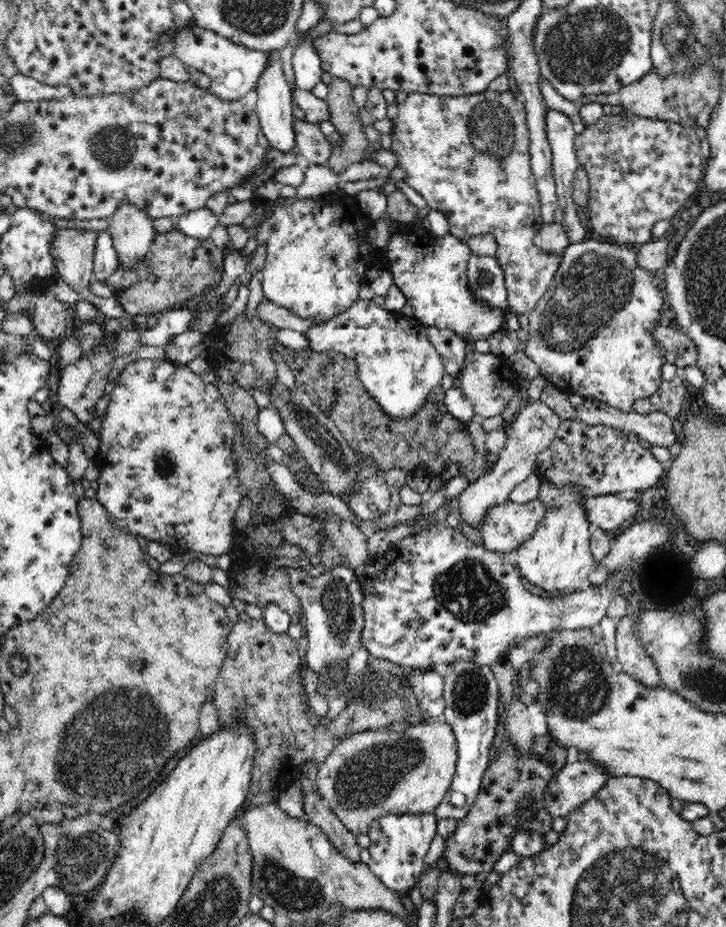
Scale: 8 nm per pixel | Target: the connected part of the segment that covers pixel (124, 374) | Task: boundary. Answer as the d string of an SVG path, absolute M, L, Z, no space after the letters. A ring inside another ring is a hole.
M140 359L128 363L117 378L117 383L112 390L110 404L102 415L101 429L98 432L100 439L99 456L101 457L99 466L100 476L97 480L99 486L96 490L96 498L100 504L111 513L116 525L126 529L133 536L139 539L146 538L150 541L158 541L169 546L182 546L190 551L202 552L202 554L212 554L212 556L222 556L228 554L233 546L233 518L236 509L240 506L242 492L238 471L233 457L233 444L235 441L235 422L229 413L228 405L215 383L206 383L200 379L199 373L195 373L187 365L177 365L163 360Z

